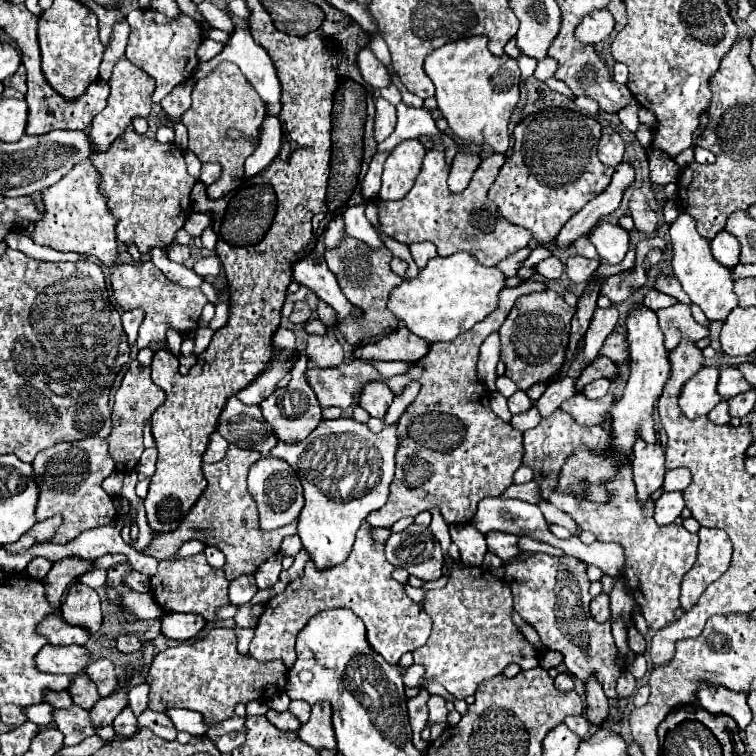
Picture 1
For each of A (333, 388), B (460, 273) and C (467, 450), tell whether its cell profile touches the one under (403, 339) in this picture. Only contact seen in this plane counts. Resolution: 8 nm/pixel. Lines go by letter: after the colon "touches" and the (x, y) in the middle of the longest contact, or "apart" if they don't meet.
A: touches (360, 359)
B: touches (415, 334)
C: touches (422, 356)

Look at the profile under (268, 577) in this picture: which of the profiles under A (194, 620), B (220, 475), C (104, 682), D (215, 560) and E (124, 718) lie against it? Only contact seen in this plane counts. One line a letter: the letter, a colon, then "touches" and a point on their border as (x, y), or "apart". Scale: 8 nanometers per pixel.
A: apart
B: touches (266, 560)
C: apart
D: apart
E: apart

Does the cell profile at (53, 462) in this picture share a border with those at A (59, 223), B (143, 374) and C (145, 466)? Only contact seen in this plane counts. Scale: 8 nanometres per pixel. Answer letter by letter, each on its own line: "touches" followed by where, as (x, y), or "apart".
A: apart
B: touches (109, 453)
C: apart

